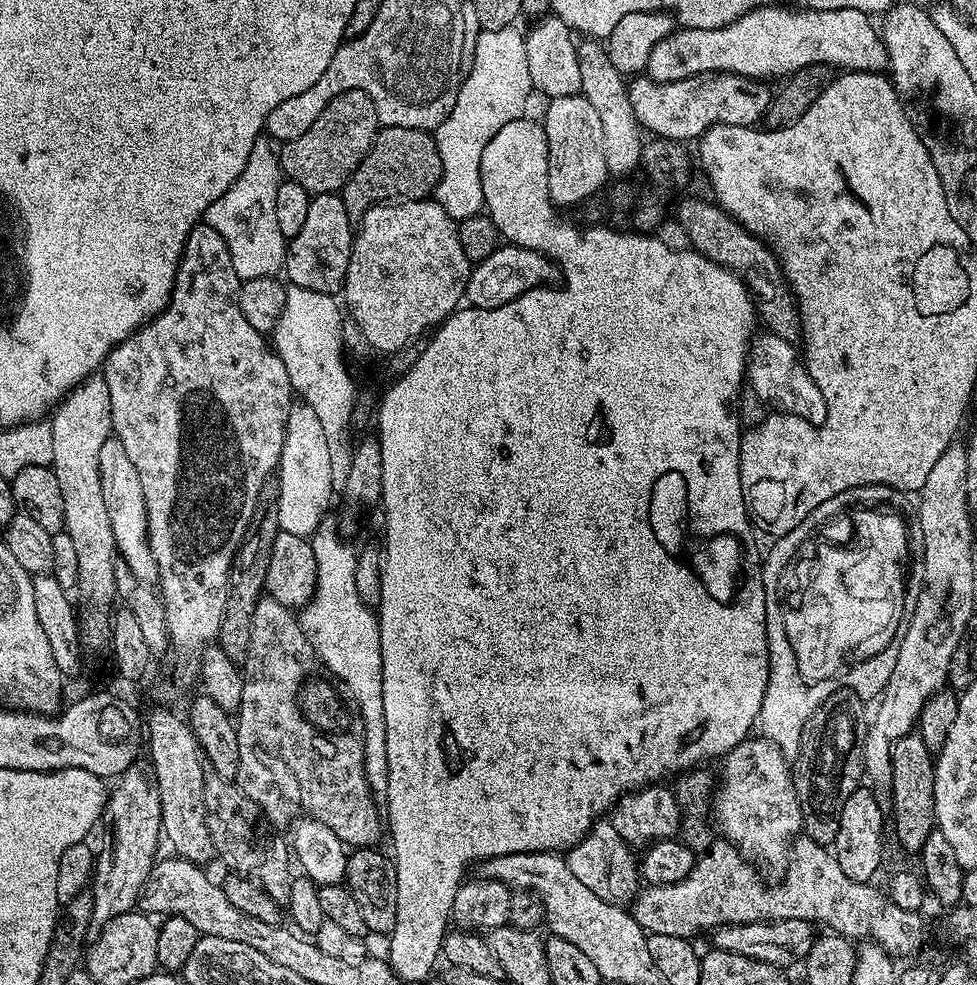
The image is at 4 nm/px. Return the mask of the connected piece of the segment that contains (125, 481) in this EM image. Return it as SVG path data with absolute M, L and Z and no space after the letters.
M111 438L102 442L102 448L98 450L98 470L101 472L103 501L106 502L119 559L124 560L144 584L155 585L158 566L154 562L154 554L148 541L146 494L142 494L138 469L134 467L134 462L130 462L120 440Z

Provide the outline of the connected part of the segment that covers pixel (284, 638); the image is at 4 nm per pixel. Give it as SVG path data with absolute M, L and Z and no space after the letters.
M267 594L261 596L254 609L249 652L242 665L242 675L244 689L234 720L238 738L235 783L259 806L263 819L273 829L284 830L297 818L305 816L322 822L322 826L330 826L342 843L353 849L379 845L382 812L376 809L378 800L372 795L366 778L364 723L360 713L340 681L318 658L293 609Z

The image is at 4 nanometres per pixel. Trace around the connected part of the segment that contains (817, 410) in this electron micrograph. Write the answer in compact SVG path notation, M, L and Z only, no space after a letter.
M771 332L763 333L753 339L746 361L746 378L751 391L762 398L765 405L800 416L817 426L824 424L826 400L818 384L811 378L807 365L802 363L795 345Z

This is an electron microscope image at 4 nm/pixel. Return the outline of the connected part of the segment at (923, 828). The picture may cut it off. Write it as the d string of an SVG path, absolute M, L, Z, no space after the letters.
M919 731L907 732L894 742L890 750L890 770L892 771L892 808L890 804L890 824L896 827L896 838L906 851L919 854L926 846L926 838L937 831L936 811L934 810L934 774L936 762L934 754L926 750Z

